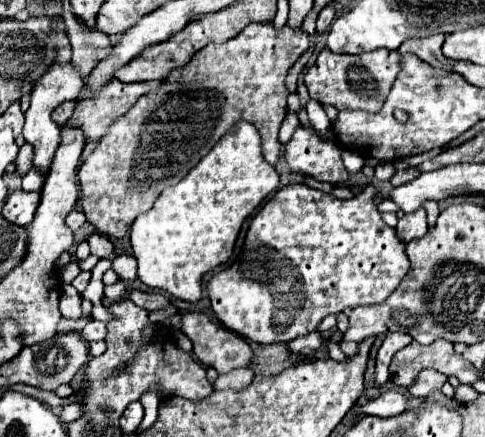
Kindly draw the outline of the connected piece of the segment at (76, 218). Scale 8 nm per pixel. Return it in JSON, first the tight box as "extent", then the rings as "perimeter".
{"extent":[65,209,86,231],"perimeter":[[[73,209],[66,217],[65,222],[72,231],[76,231],[83,225],[83,222],[86,222],[86,218],[83,212]]]}

